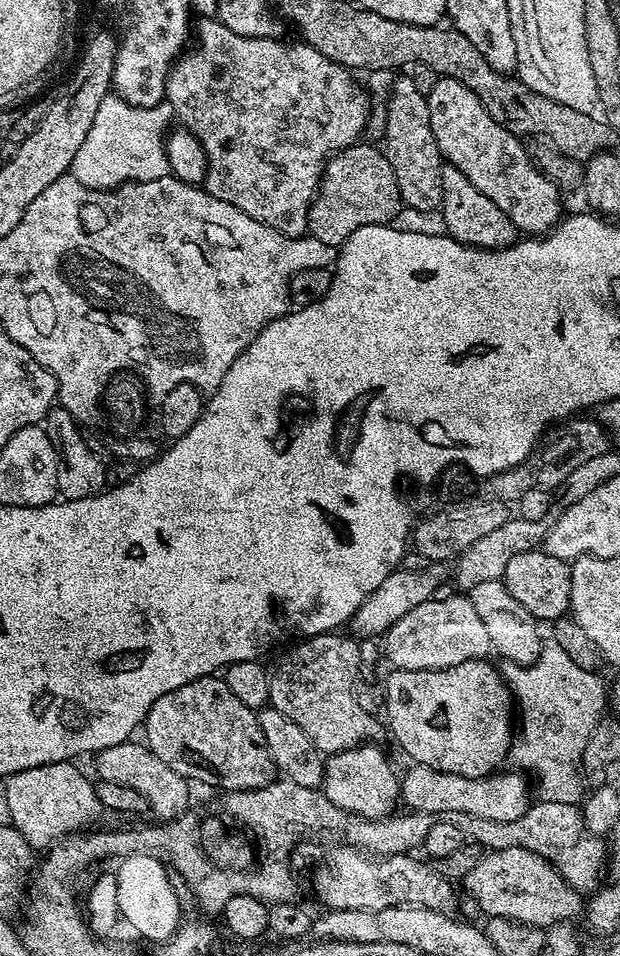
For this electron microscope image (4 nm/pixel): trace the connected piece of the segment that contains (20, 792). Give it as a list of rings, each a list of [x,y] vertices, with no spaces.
[[[72,762],[62,764],[47,764],[46,766],[34,766],[25,772],[19,772],[4,780],[7,803],[10,806],[10,818],[13,828],[17,828],[26,838],[26,842],[34,850],[47,849],[50,841],[59,836],[65,836],[73,830],[79,829],[80,823],[94,810],[100,808],[96,784],[88,781],[82,773],[76,769]]]

